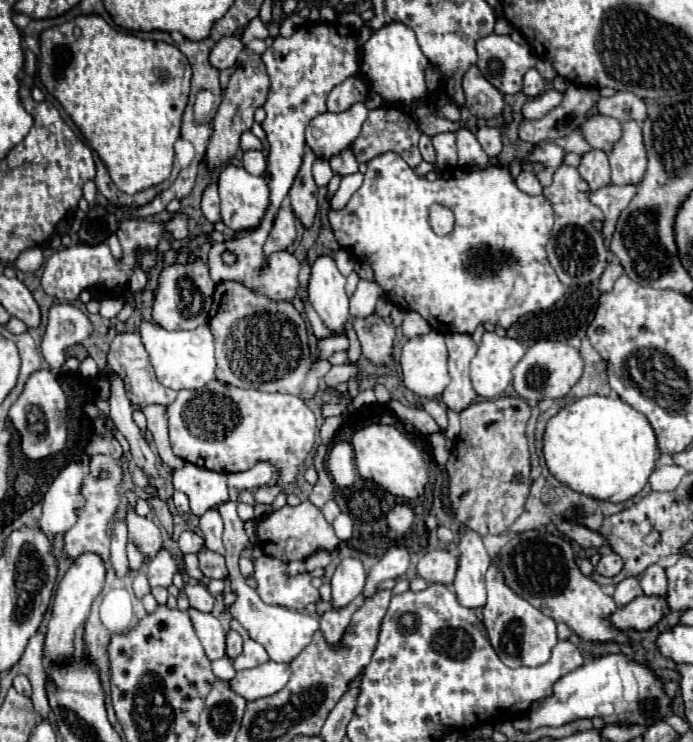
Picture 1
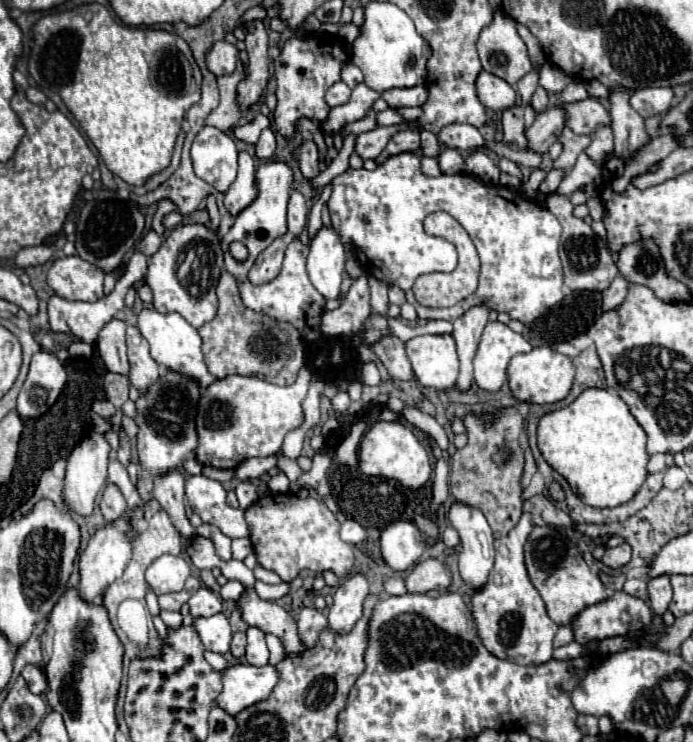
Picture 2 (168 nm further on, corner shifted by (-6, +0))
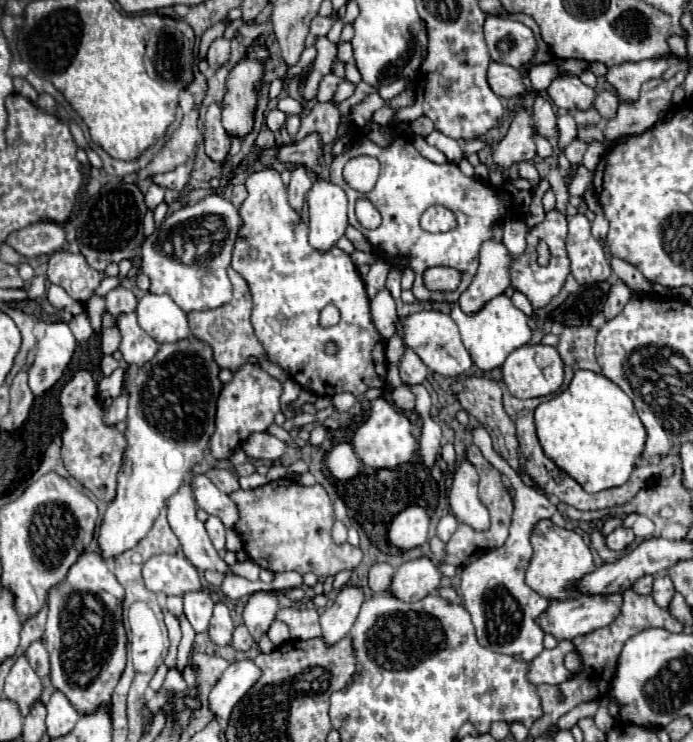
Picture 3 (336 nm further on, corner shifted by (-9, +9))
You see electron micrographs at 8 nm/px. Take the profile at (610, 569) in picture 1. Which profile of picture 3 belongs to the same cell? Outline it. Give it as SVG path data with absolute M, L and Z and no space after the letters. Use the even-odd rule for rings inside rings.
M619 526L605 540L607 540L607 548L609 550L625 550L635 540L635 534L633 534L631 528Z

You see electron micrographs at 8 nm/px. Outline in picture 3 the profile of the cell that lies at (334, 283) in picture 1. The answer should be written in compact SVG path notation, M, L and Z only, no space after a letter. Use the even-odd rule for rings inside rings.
M317 178L307 192L309 242L325 252L337 244L347 228L347 196L341 186Z

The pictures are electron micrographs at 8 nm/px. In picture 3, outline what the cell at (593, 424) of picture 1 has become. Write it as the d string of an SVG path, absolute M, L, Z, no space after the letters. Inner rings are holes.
M577 370L567 390L541 402L535 408L535 426L545 456L563 472L569 472L587 492L601 492L625 484L647 438L631 398L609 378L591 370Z

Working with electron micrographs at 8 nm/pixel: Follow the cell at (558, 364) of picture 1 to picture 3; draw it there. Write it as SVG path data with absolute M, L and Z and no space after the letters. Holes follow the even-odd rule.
M521 346L517 350L513 350L505 364L501 366L501 374L503 374L503 382L509 390L511 396L515 398L535 398L535 396L547 396L547 394L555 394L559 390L559 386L563 384L563 360L561 356L557 356L557 350L553 346Z

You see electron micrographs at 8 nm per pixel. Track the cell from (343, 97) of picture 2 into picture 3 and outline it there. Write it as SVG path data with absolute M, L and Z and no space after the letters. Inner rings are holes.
M335 74L323 76L323 80L319 82L317 100L319 100L319 102L321 102L321 100L331 100L333 94L335 94L335 90L337 90L337 86L339 86L339 82L341 82L341 78L337 78Z

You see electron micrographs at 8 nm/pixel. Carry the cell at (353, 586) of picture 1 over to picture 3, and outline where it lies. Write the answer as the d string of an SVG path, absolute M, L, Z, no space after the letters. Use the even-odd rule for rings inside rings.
M345 586L331 608L327 608L319 622L323 630L323 642L327 646L333 646L341 638L345 638L359 614L359 608L363 604L363 590L359 586Z

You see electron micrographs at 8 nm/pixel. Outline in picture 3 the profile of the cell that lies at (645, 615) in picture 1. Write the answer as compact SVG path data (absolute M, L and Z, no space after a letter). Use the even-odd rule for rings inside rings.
M621 594L613 596L573 596L565 600L551 600L547 610L537 618L537 624L543 628L545 634L555 636L557 640L573 640L575 636L589 634L597 628L609 626L615 616L619 614L619 604L621 604Z

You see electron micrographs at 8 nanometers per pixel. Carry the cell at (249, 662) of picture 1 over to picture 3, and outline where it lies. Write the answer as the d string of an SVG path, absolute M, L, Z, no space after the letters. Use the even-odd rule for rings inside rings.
M259 590L249 596L243 610L243 622L255 640L261 638L261 632L269 630L271 622L275 620L277 608L279 600L273 590Z

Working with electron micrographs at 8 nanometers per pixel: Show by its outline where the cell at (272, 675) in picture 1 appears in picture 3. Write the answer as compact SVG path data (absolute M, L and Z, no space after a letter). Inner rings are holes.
M245 658L233 662L209 692L209 710L213 712L213 716L227 720L235 704L259 680L259 676L261 670L253 664L253 660Z

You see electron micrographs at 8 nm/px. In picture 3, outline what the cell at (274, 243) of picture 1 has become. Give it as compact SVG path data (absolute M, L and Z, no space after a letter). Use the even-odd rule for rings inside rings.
M295 164L291 168L291 182L289 182L289 204L293 206L293 210L301 212L309 184L311 184L311 178L307 174L307 168L303 164Z

